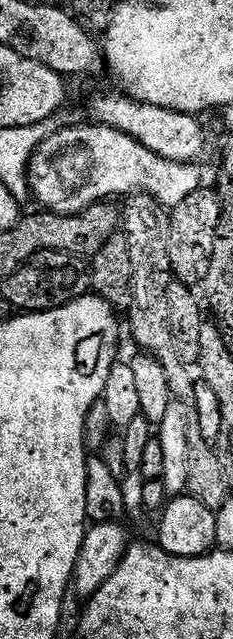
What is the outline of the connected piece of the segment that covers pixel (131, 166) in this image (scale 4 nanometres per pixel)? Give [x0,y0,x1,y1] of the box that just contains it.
[29,124,202,214]

